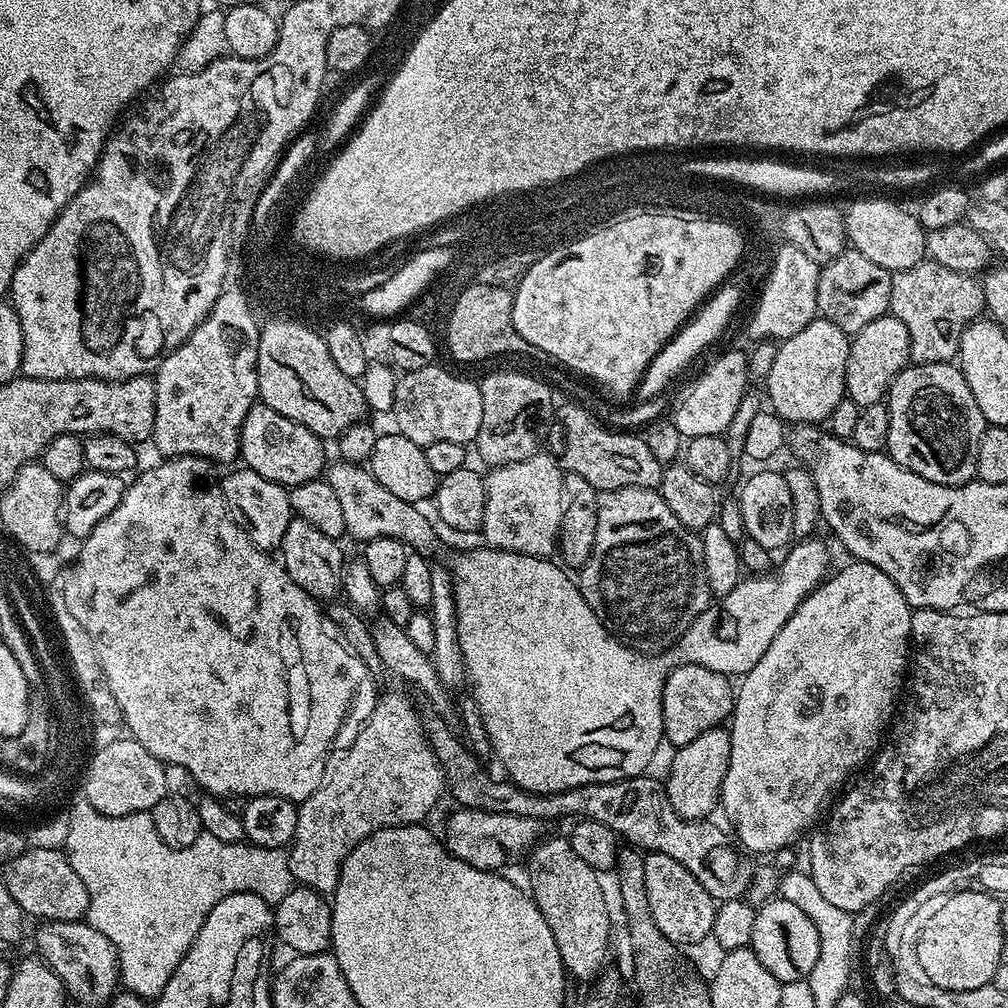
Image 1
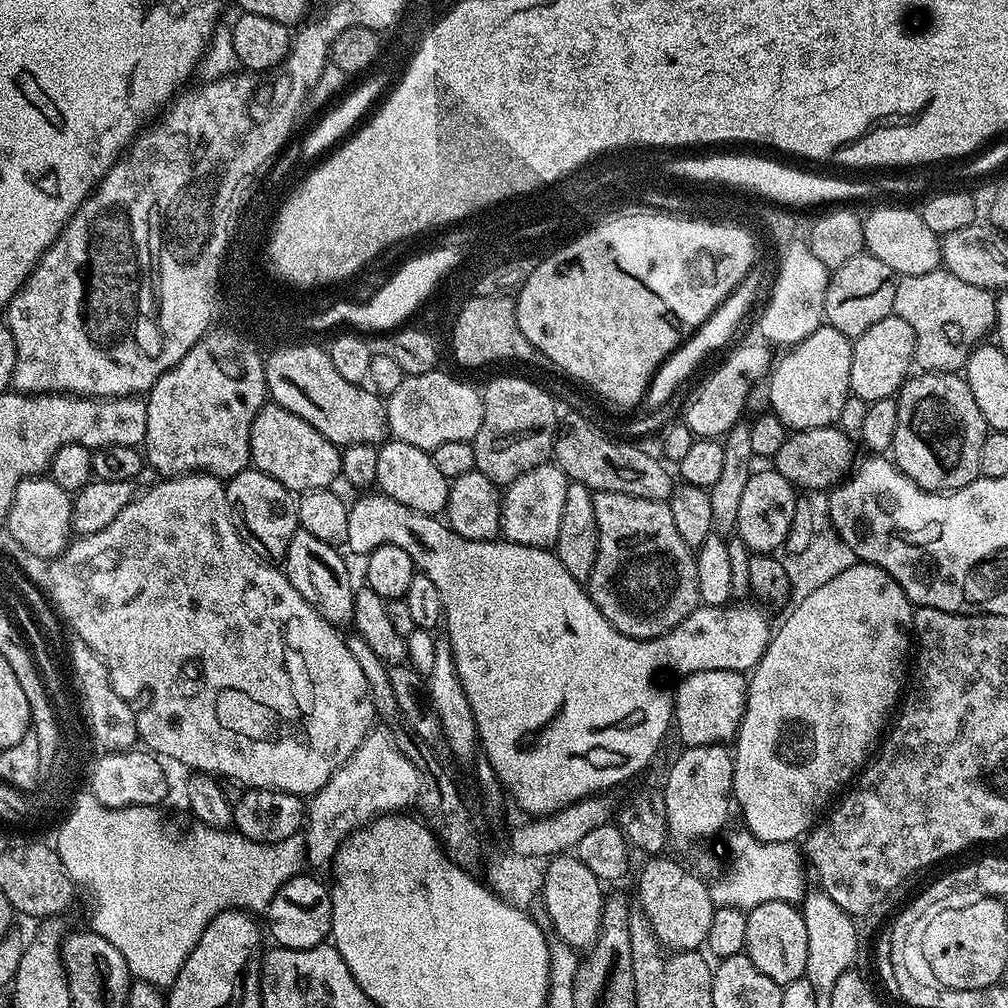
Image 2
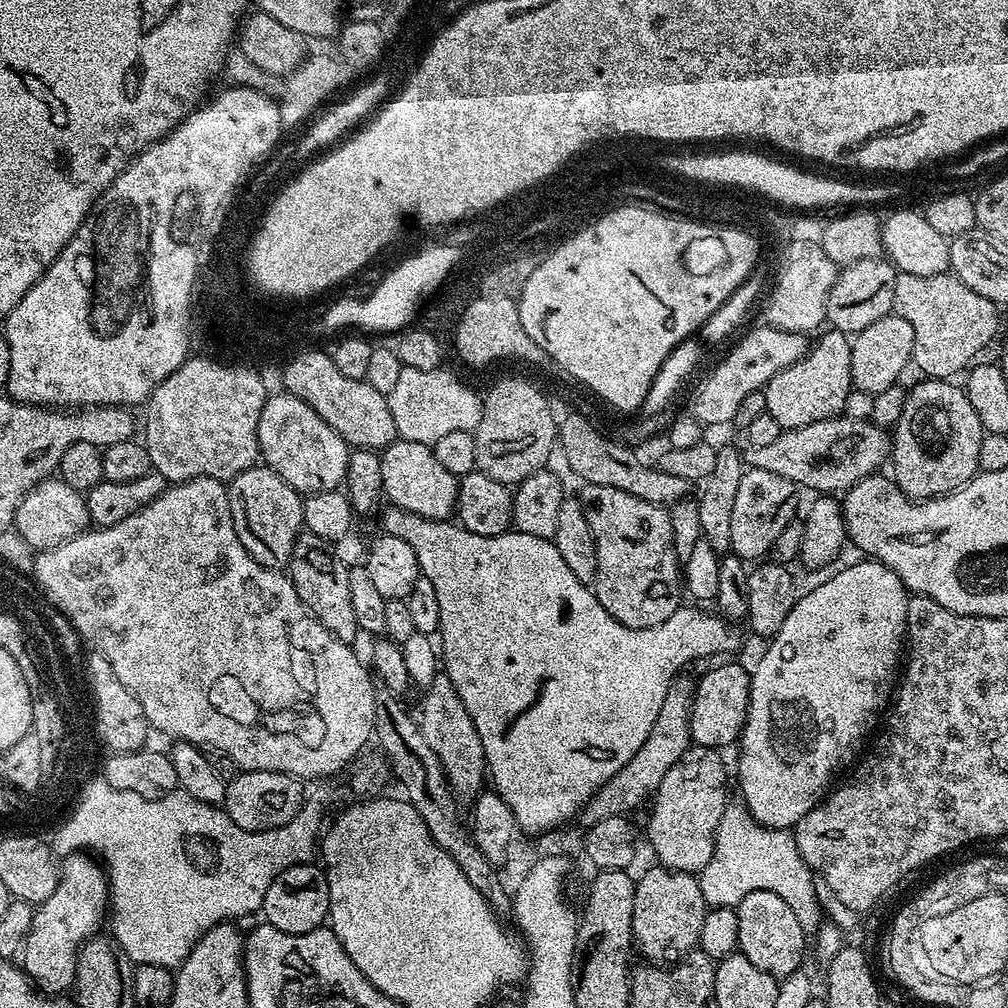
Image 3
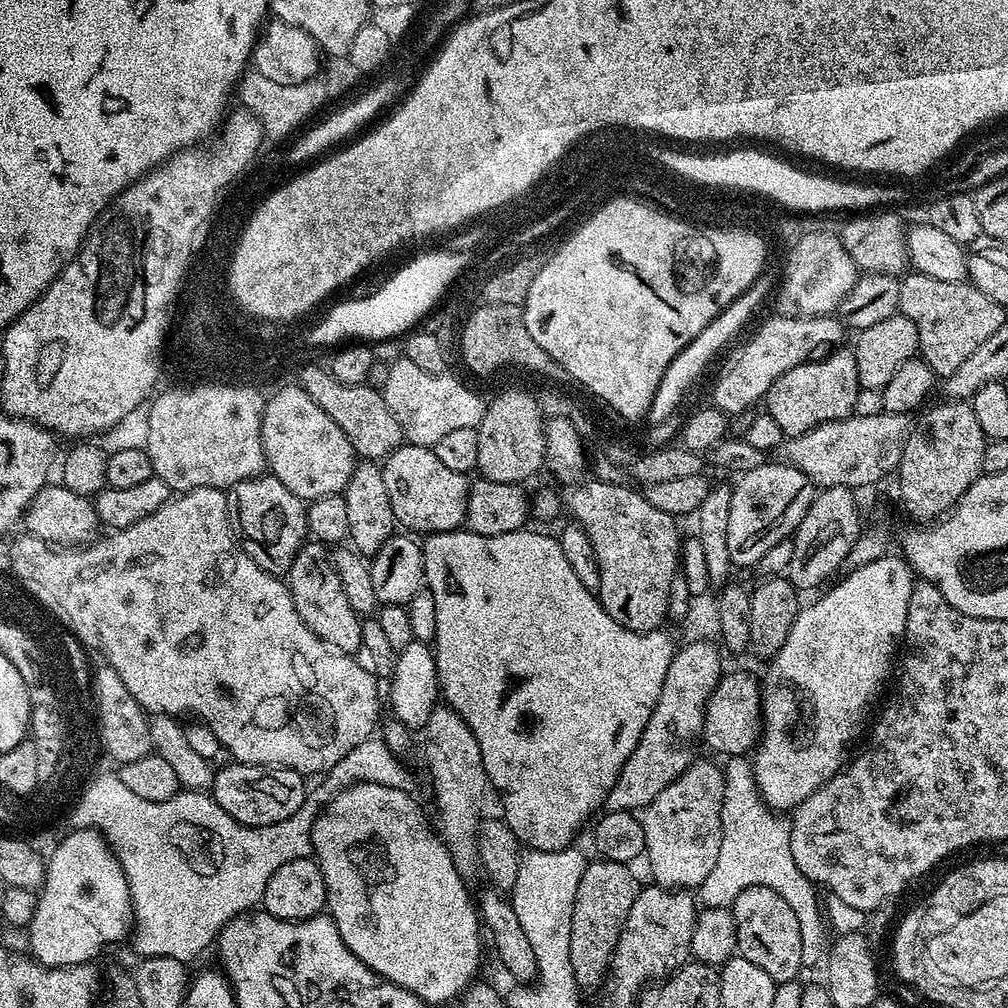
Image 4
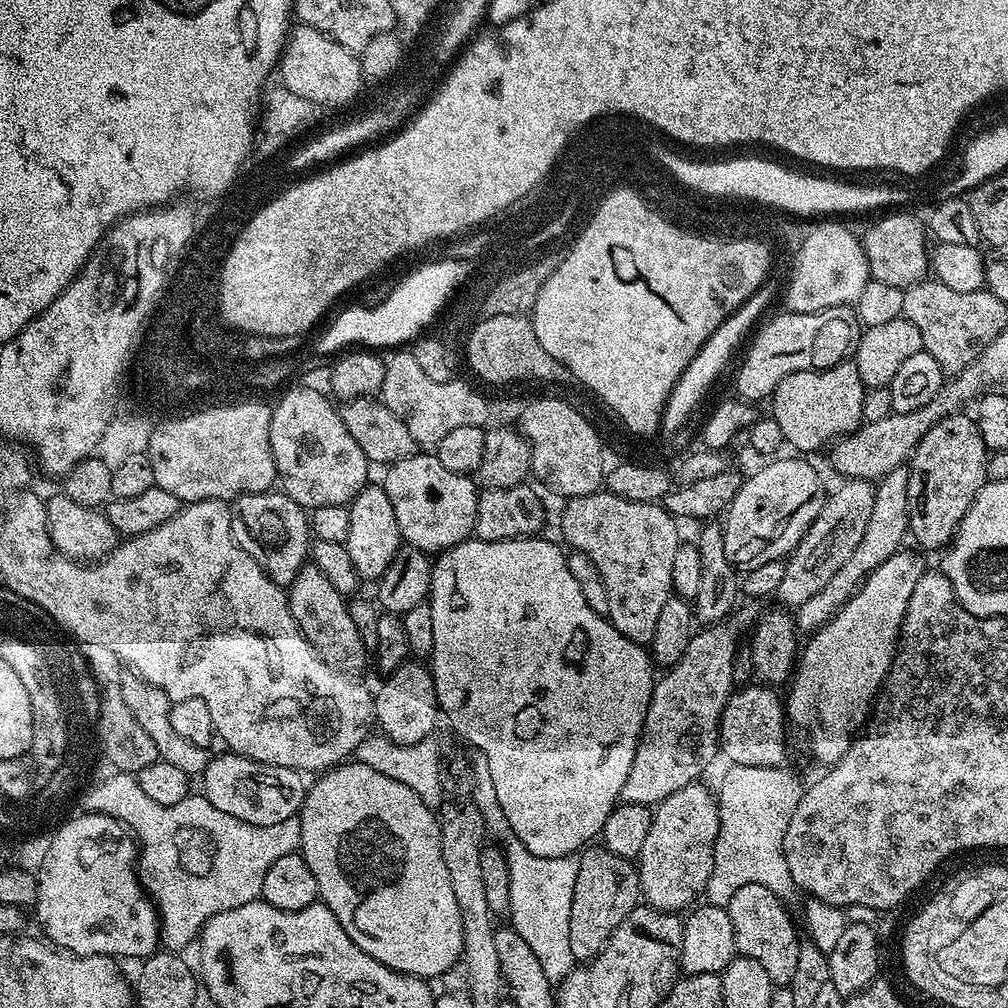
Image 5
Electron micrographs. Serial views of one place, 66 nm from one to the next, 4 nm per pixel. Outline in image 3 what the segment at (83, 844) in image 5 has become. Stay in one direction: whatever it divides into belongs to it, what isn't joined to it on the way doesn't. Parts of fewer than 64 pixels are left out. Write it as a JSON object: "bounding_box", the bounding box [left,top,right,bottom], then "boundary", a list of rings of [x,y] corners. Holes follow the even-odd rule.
{"bounding_box":[22,860,110,994],"boundary":[[[72,860],[68,864],[67,870],[59,870],[59,880],[57,889],[53,896],[43,905],[37,907],[32,913],[32,925],[30,934],[26,938],[22,949],[24,964],[22,971],[33,985],[44,994],[64,994],[73,987],[76,979],[76,955],[80,953],[80,948],[87,944],[90,934],[96,934],[100,928],[100,923],[105,923],[106,913],[110,908],[110,893],[108,890],[108,877],[101,865],[88,864],[88,860]]]}

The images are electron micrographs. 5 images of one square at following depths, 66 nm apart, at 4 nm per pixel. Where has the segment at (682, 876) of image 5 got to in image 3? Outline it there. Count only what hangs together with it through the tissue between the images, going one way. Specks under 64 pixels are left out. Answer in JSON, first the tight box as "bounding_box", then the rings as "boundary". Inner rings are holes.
{"bounding_box":[648,750,730,874],"boundary":[[[712,750],[696,755],[700,756],[689,755],[670,769],[650,804],[652,817],[648,820],[648,840],[660,859],[657,861],[673,872],[699,874],[711,861],[719,820],[730,803],[728,772],[716,757],[719,755]]]}

